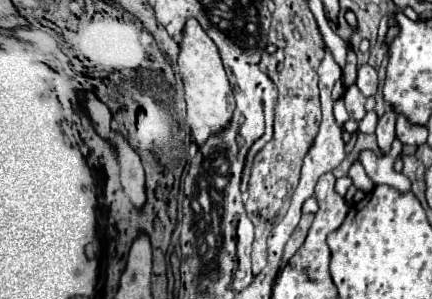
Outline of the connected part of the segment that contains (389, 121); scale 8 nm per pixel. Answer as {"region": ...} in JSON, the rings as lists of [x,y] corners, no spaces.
{"region":[[[387,109],[385,115],[379,119],[377,129],[375,129],[377,143],[379,143],[379,149],[383,153],[387,153],[391,149],[391,143],[395,139],[395,119],[397,119],[397,113],[393,109]]]}

